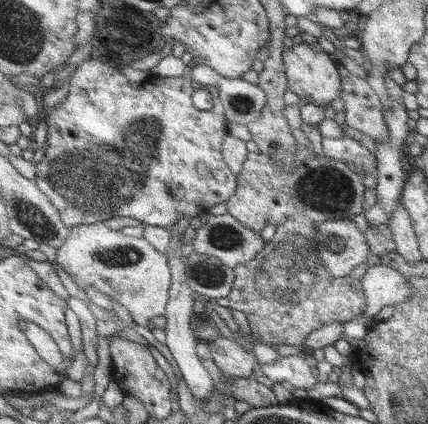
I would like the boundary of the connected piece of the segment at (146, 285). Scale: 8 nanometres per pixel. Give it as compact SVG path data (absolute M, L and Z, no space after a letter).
M96 221L90 225L72 227L70 237L64 244L61 249L57 249L57 263L79 287L85 289L88 286L94 286L105 295L112 296L129 310L135 323L151 330L153 330L152 319L166 315L173 286L171 256L160 252L144 235L140 237L124 235L107 227L103 221Z

